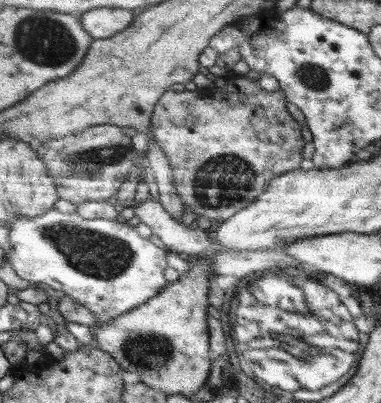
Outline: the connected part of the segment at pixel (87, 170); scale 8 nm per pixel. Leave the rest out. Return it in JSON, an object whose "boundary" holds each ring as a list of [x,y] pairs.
{"boundary":[[[107,124],[95,125],[81,132],[75,132],[75,134],[44,140],[36,152],[43,160],[47,173],[52,178],[53,184],[55,184],[59,199],[71,201],[71,203],[75,204],[91,200],[105,201],[109,197],[117,196],[119,189],[123,189],[123,181],[127,181],[127,177],[131,177],[131,169],[139,166],[140,171],[143,171],[145,168],[144,159],[147,158],[147,153],[135,151],[131,144],[131,139],[123,133],[121,127]]]}

